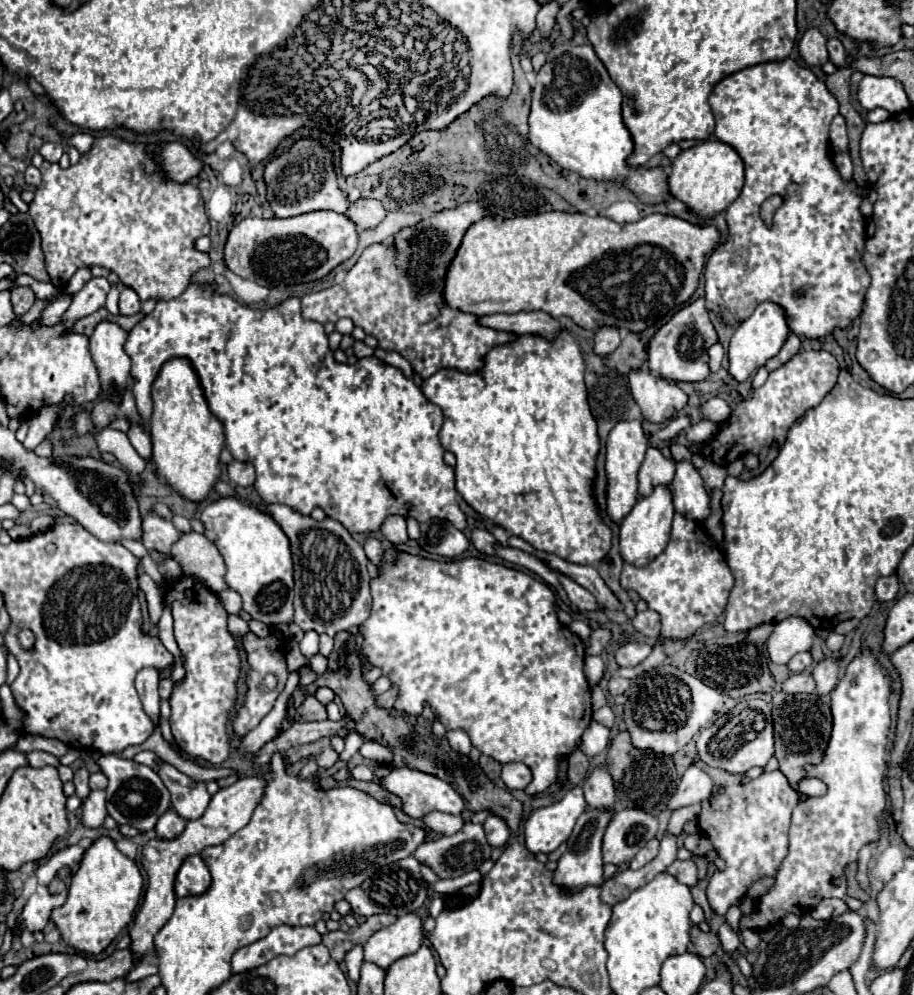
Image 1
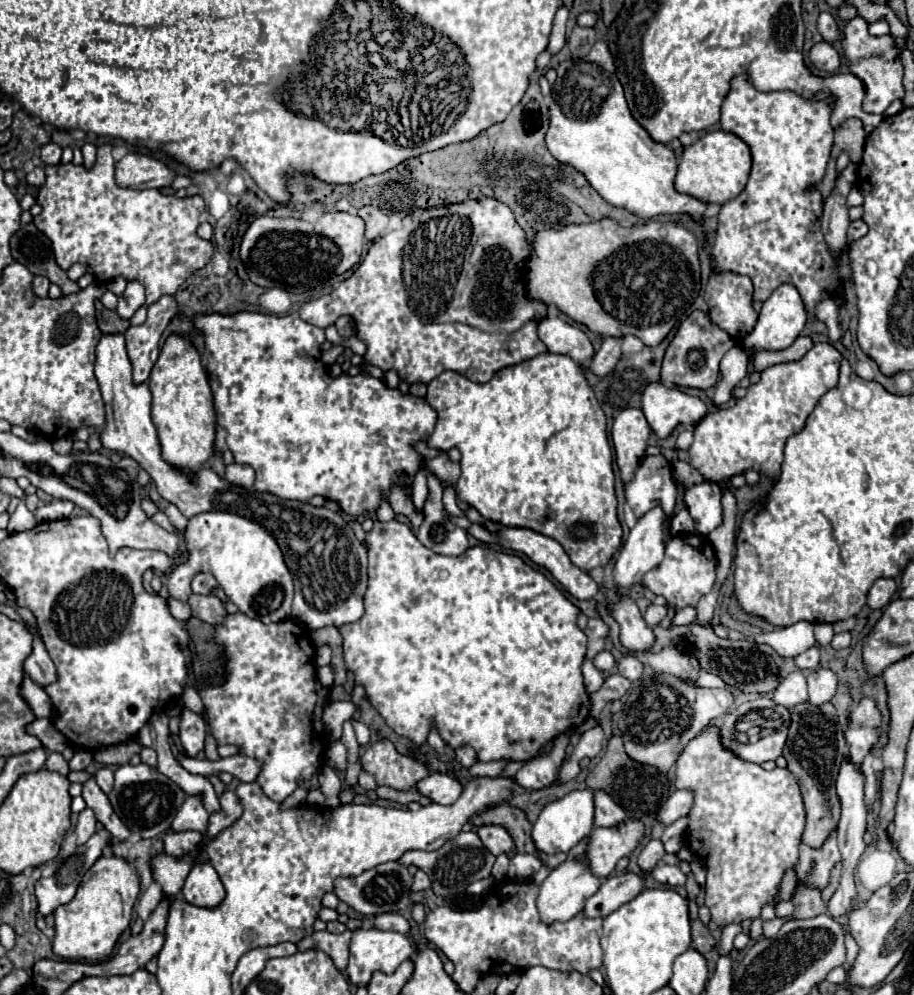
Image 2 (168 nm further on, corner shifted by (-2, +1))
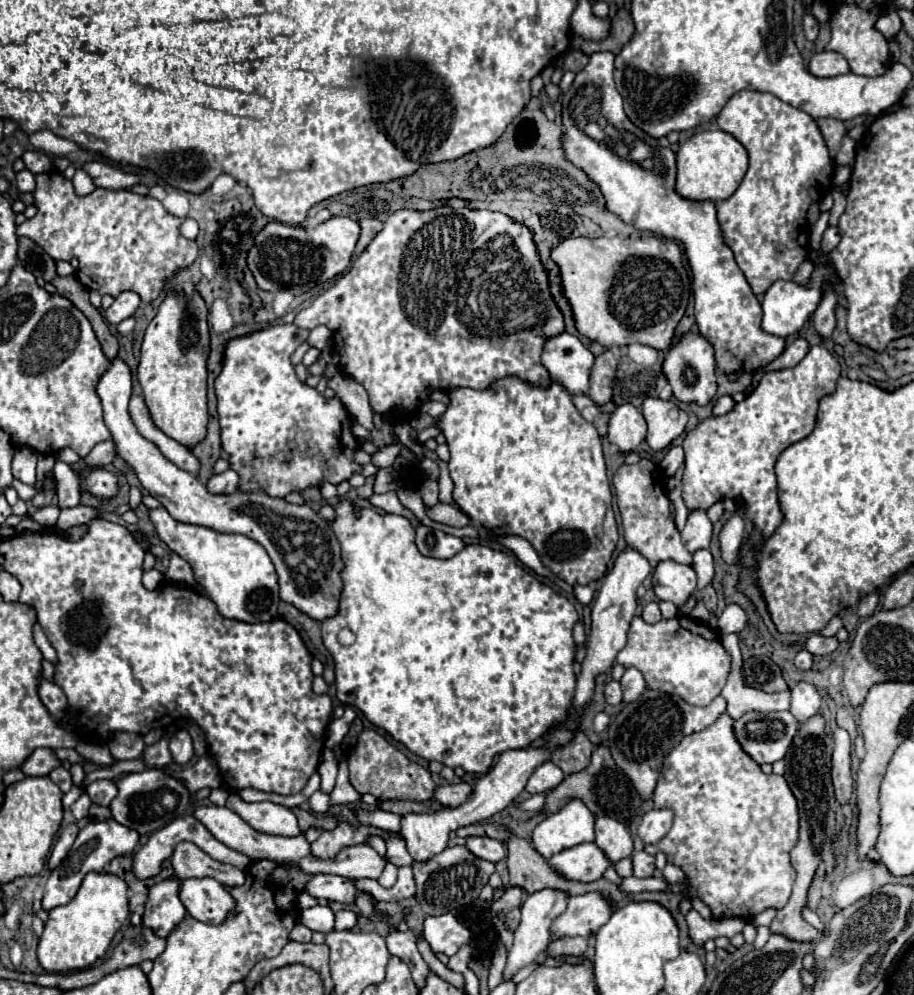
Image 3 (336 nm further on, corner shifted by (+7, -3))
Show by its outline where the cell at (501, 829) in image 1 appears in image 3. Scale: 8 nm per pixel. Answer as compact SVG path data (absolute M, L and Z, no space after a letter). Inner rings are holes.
M468 837L466 847L480 859L498 863L502 857L506 857L506 847L504 843L490 839L490 837Z

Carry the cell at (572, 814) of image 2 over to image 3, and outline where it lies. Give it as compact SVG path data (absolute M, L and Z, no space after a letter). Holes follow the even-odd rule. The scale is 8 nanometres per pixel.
M580 799L568 801L532 831L532 847L546 859L586 841L594 841L594 815Z

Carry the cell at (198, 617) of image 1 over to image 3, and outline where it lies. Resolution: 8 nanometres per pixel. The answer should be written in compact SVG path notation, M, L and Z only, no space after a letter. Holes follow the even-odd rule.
M180 729L172 739L170 739L170 753L178 765L184 765L192 759L192 739L186 729Z

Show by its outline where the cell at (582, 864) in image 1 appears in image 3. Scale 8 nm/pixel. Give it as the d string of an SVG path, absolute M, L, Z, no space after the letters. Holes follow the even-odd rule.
M542 889L542 891L536 891L532 895L528 895L528 899L520 907L522 919L520 919L518 929L514 931L514 945L512 945L512 949L508 953L504 979L510 979L516 971L530 965L538 957L538 953L542 953L548 947L548 943L550 943L550 927L552 927L554 919L564 913L566 905L568 905L568 893L558 891L558 889Z

